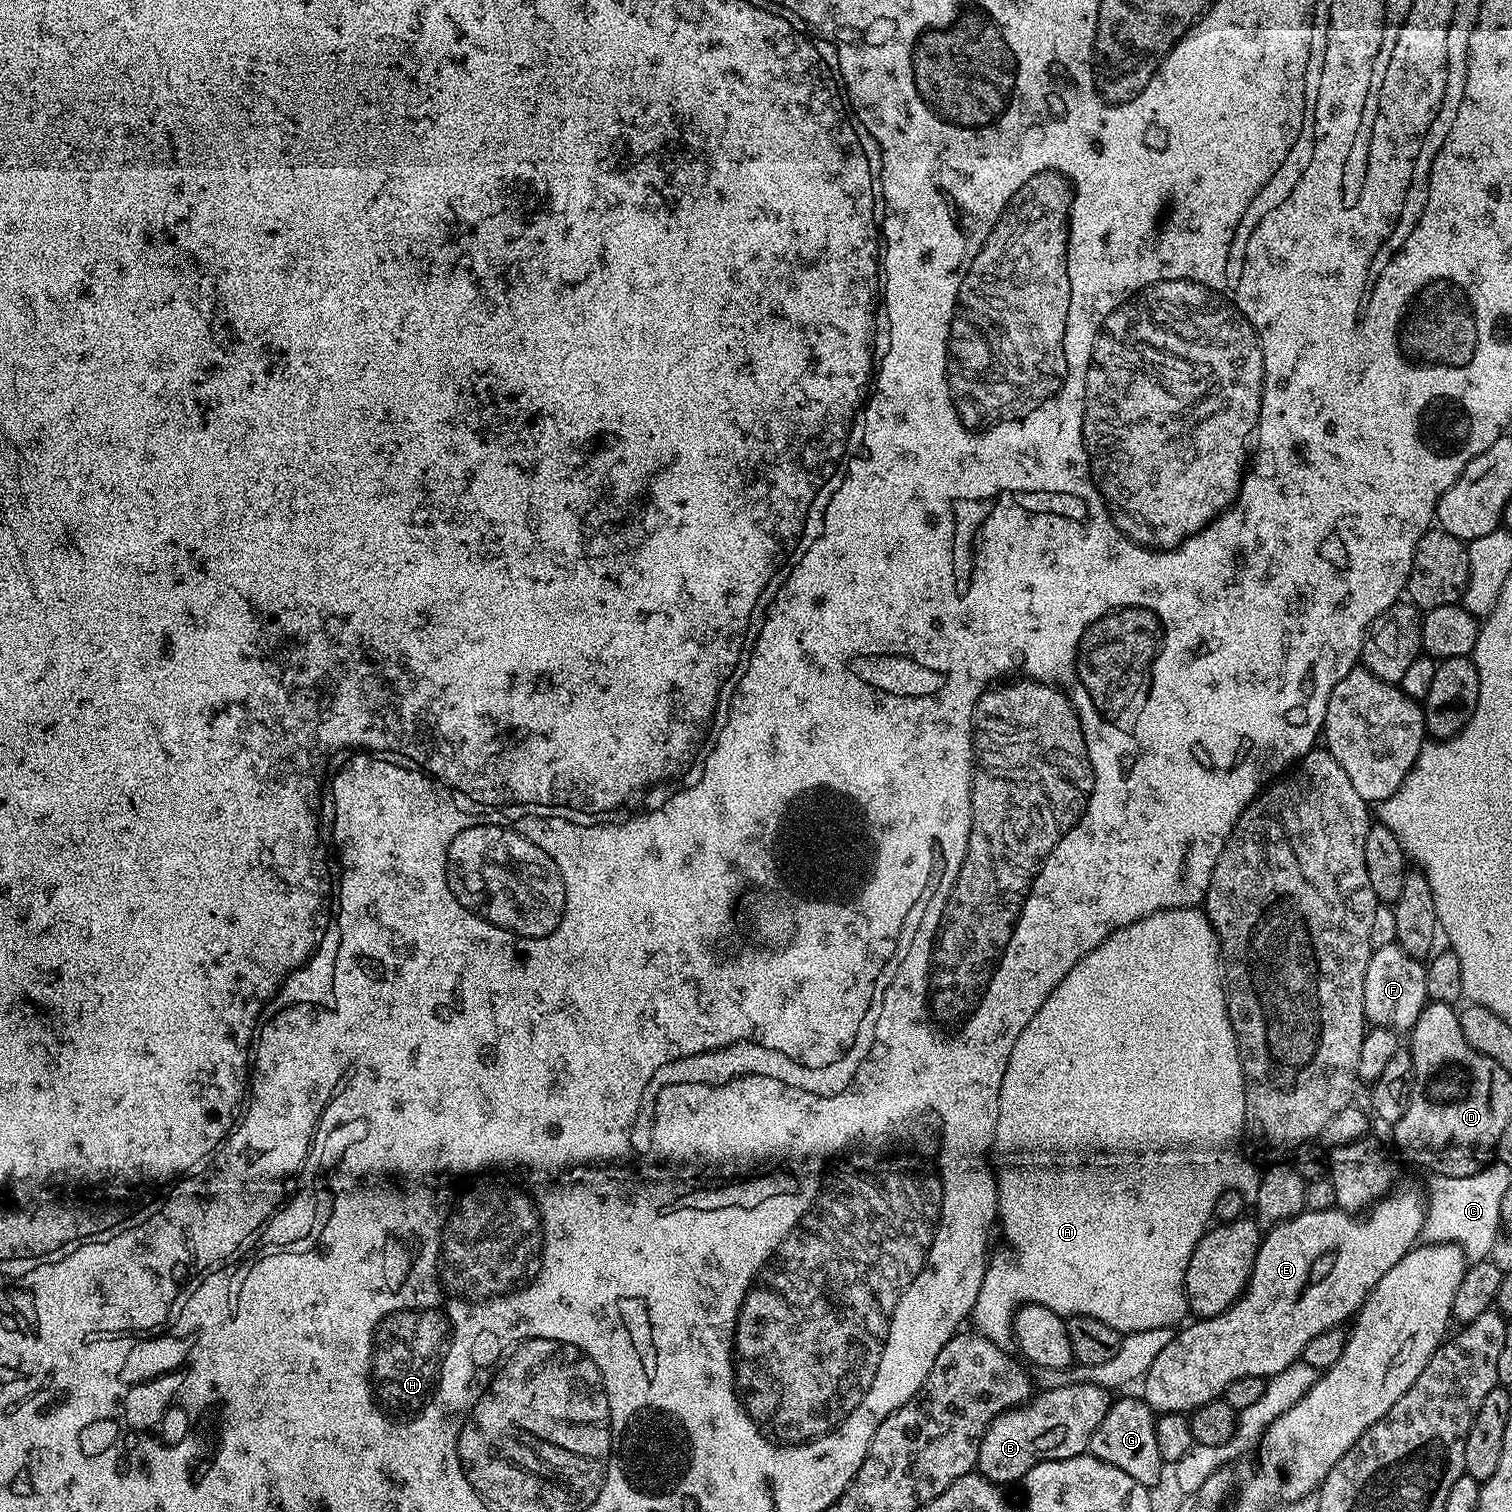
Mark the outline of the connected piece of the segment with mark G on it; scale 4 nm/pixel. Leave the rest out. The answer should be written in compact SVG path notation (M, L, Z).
M1113 1399L1108 1405L1108 1413L1106 1418L1102 1418L1102 1422L1098 1426L1098 1430L1094 1430L1092 1435L1092 1443L1090 1445L1091 1455L1098 1457L1102 1462L1106 1462L1110 1466L1114 1466L1118 1470L1122 1470L1126 1474L1130 1474L1130 1478L1134 1478L1138 1482L1142 1482L1145 1488L1155 1489L1155 1484L1160 1480L1160 1468L1162 1469L1162 1461L1158 1454L1158 1438L1156 1437L1156 1416L1151 1408L1144 1403L1143 1399L1136 1400L1116 1400Z

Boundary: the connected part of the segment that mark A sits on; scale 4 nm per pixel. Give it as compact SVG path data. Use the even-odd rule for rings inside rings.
M1199 907L1167 908L1118 929L1098 947L1090 950L1090 954L1083 956L1070 970L1070 974L1058 982L1050 998L1042 1002L1042 1010L1038 1010L1038 1014L1030 1018L1026 1030L1018 1034L1018 1042L1014 1042L1014 1050L1010 1050L1010 1062L1002 1078L1002 1089L1004 1124L1036 1124L1036 1120L1044 1120L1044 1124L1048 1124L1048 1120L1088 1120L1088 1124L1096 1124L1096 1128L1100 1128L1100 1140L1132 1140L1132 1144L1128 1144L1128 1148L1116 1148L1116 1152L1080 1152L1080 1156L1064 1152L1060 1144L1056 1144L1056 1156L1052 1156L1052 1152L1040 1152L1040 1156L1024 1156L1024 1152L1000 1152L1000 1164L1004 1164L1004 1172L994 1172L998 1228L1004 1231L1012 1253L1000 1252L997 1256L995 1253L990 1260L991 1267L1012 1268L1012 1292L1020 1296L1019 1303L1024 1306L1045 1308L1065 1318L1096 1318L1121 1334L1159 1328L1175 1329L1183 1325L1184 1315L1187 1317L1190 1312L1188 1295L1184 1292L1186 1270L1212 1220L1214 1202L1218 1202L1223 1192L1230 1191L1237 1192L1245 1201L1255 1201L1261 1178L1258 1168L1256 1172L1255 1166L1245 1160L1240 1152L1232 1156L1232 1152L1228 1152L1228 1144L1224 1144L1224 1140L1232 1140L1232 1136L1245 1135L1246 1094L1240 1051L1228 1017L1220 943L1208 915ZM1136 1140L1156 1140L1156 1144L1172 1144L1172 1148L1164 1148L1164 1152L1156 1156L1156 1148L1152 1148L1152 1144L1144 1148L1144 1144L1136 1144ZM1192 1140L1196 1140L1196 1144L1200 1144L1200 1140L1208 1140L1212 1148L1208 1148L1208 1152L1204 1152L1204 1148L1180 1148L1180 1144L1192 1144ZM1176 1156L1192 1156L1192 1160L1176 1160ZM1124 1216L1128 1220L1168 1220L1176 1216L1176 1224L1131 1224L1124 1220Z

